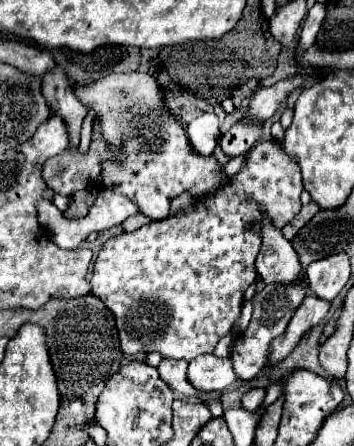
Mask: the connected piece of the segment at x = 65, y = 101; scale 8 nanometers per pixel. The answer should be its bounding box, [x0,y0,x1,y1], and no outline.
[42,66,86,150]

